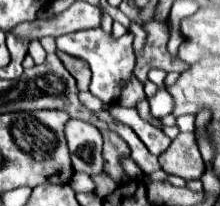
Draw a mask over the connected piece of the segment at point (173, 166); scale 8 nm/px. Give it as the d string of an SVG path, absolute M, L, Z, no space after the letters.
M178 133L170 147L158 157L160 167L170 173L188 179L200 179L204 173L204 161L194 141L194 133Z

